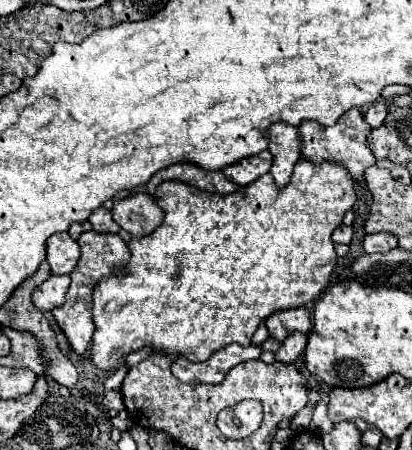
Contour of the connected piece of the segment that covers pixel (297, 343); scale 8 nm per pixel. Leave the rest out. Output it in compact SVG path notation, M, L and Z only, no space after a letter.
M289 334L289 338L275 352L277 362L281 362L281 364L293 364L299 358L299 354L305 350L305 342L307 342L305 334Z

